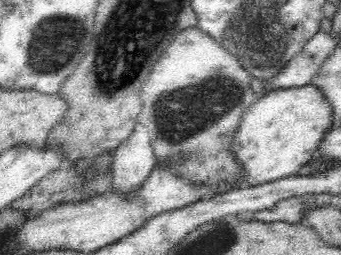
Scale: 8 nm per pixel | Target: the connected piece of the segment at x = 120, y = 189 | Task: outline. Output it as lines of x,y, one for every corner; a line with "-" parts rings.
137,122
132,135
115,150
111,175
111,190
117,194
134,192
150,172
156,168
156,156
150,144
149,133

